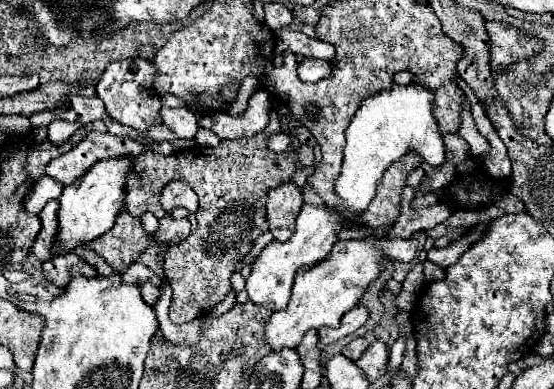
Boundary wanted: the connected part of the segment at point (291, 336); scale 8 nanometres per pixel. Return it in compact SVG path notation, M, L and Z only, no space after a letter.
M368 236L364 240L336 242L336 246L332 246L324 262L298 268L292 286L292 298L286 310L278 310L268 318L264 326L264 342L274 352L282 348L296 348L308 330L318 330L322 326L328 328L340 326L340 318L358 304L368 284L378 278L382 264L390 258L410 262L416 256L416 248L418 248L416 240L402 240L402 238Z

